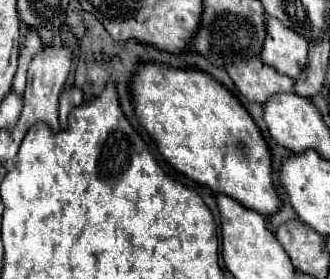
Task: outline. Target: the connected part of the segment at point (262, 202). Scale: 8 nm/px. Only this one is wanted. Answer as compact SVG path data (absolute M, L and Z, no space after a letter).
M140 64L132 82L134 110L140 118L140 124L156 140L160 154L184 176L190 180L208 186L218 194L226 194L240 202L244 208L254 210L262 216L276 214L282 206L282 198L276 192L272 180L272 154L268 142L264 140L258 124L252 120L248 110L240 100L226 90L218 80L202 70L182 70L164 64Z

